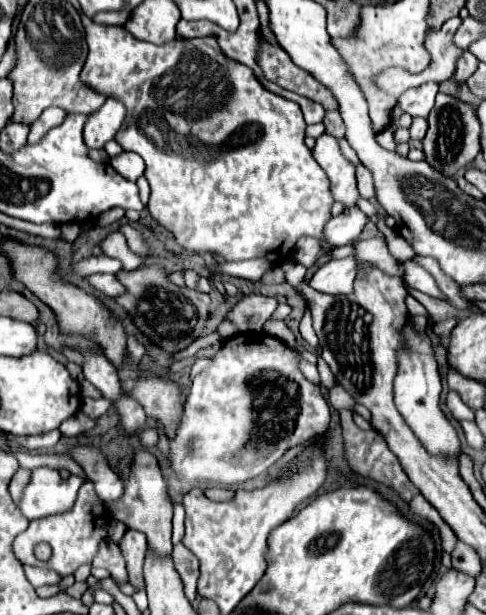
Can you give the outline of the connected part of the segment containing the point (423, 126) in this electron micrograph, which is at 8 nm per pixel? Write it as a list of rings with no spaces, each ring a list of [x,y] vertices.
[[[413,118],[413,124],[411,124],[409,132],[411,132],[411,138],[423,140],[425,132],[427,132],[427,120],[425,118]]]

